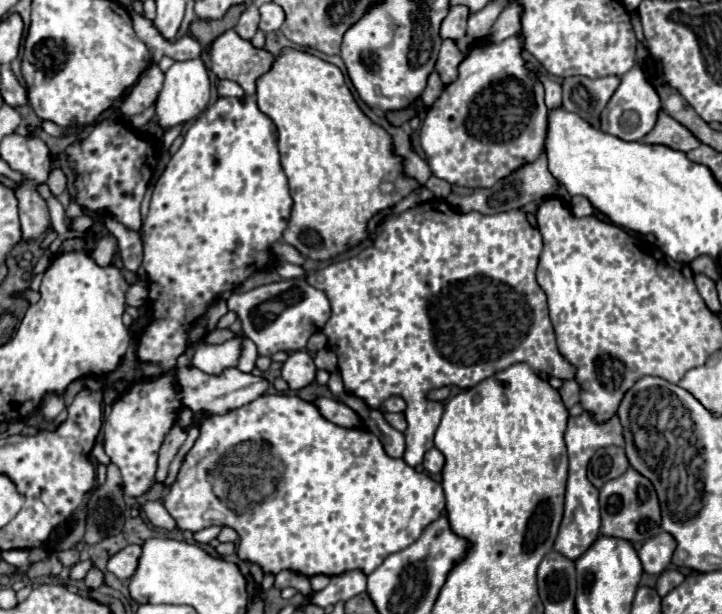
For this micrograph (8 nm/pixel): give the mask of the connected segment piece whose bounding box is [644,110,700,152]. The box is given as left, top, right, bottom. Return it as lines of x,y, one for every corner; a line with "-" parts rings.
660,110
656,126
652,128
652,132
648,132
648,136
644,136
644,142
646,144
664,144
664,146
680,150
680,152
690,152
700,146
700,140
696,140
696,136
692,136
692,132
688,128
684,128
678,120
668,116
664,110

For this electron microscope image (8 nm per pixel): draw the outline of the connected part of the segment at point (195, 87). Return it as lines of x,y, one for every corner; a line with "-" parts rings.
200,58
174,62
166,72
164,86
156,100
158,122
164,130
168,130
180,122
190,122
208,106
208,100
210,100
210,80
208,80
208,70
206,70
204,62

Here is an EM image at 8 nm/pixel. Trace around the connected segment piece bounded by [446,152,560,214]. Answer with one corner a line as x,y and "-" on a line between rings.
542,152
538,160
534,160
532,164
520,166
516,172
512,172
504,180
498,180
492,188
478,188
478,190
474,190
468,196
458,196
458,194
452,192
446,200
448,200
448,204
452,208
456,208
460,212
472,212
472,210
476,210
476,212
482,212
482,214
496,214
496,212
506,212
506,210
522,208
522,206
530,204
532,200
544,200
546,196
552,196
552,192
556,192
556,188
560,188
560,184
548,172
546,156

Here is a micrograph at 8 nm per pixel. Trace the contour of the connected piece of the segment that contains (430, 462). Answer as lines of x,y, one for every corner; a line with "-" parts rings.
430,448
424,456
422,466
430,472
430,474
440,474
444,468
444,454
438,448

